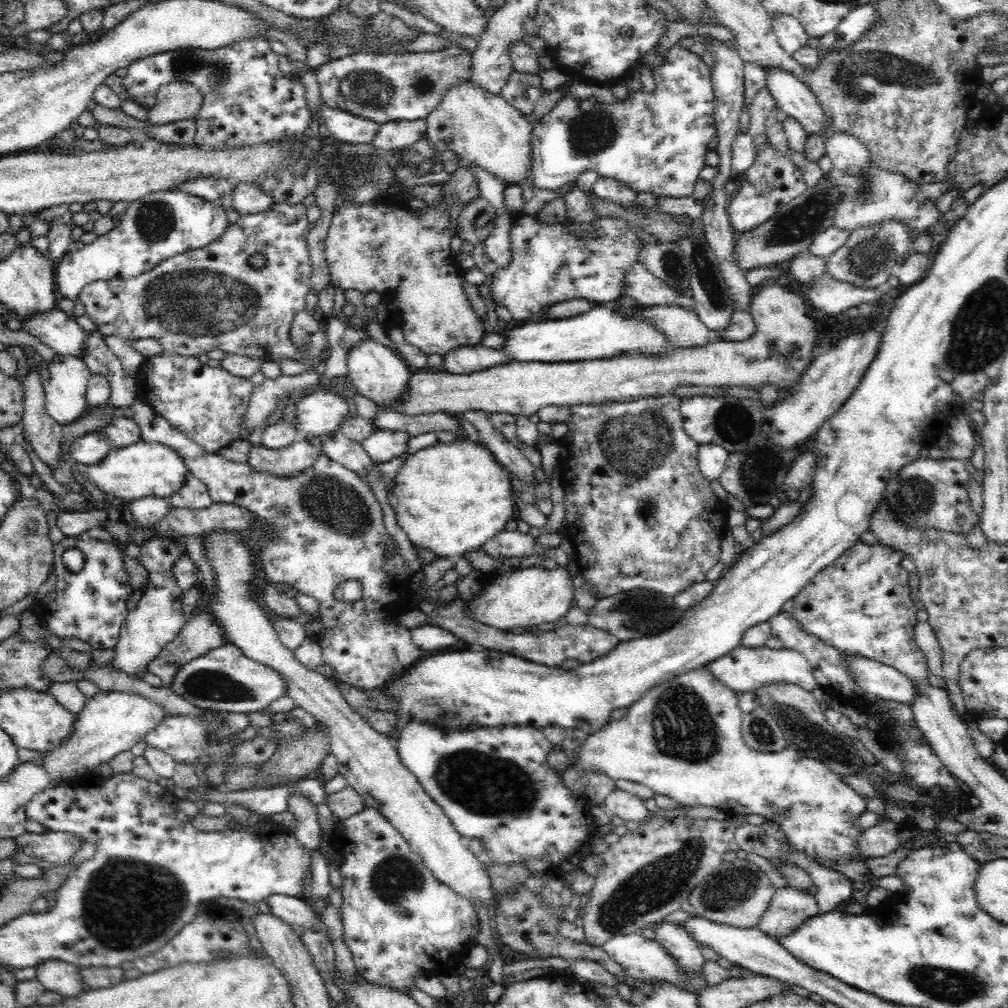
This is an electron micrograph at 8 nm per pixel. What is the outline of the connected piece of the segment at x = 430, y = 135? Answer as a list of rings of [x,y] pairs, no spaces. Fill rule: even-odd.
[[[464,80],[455,87],[448,88],[442,104],[425,119],[428,121],[426,139],[437,156],[444,150],[453,150],[461,156],[464,163],[472,163],[494,177],[504,181],[505,186],[520,185],[523,180],[531,179],[531,136],[533,124],[502,96],[476,87],[471,81]]]

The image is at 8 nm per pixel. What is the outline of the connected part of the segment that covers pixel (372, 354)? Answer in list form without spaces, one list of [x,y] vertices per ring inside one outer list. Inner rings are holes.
[[[371,337],[363,338],[346,351],[346,365],[348,374],[346,378],[353,391],[370,398],[376,403],[392,402],[396,396],[400,396],[406,390],[410,367],[392,350],[392,348],[375,342]]]

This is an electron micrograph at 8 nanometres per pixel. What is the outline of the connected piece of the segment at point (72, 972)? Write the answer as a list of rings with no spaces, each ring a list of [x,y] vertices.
[[[60,960],[45,961],[36,967],[36,979],[47,991],[70,998],[85,992],[79,969]]]

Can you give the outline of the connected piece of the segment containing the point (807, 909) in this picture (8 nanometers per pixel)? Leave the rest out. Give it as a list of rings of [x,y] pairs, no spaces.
[[[788,885],[776,888],[768,910],[757,928],[769,938],[786,937],[800,929],[808,918],[819,913],[815,892]]]

